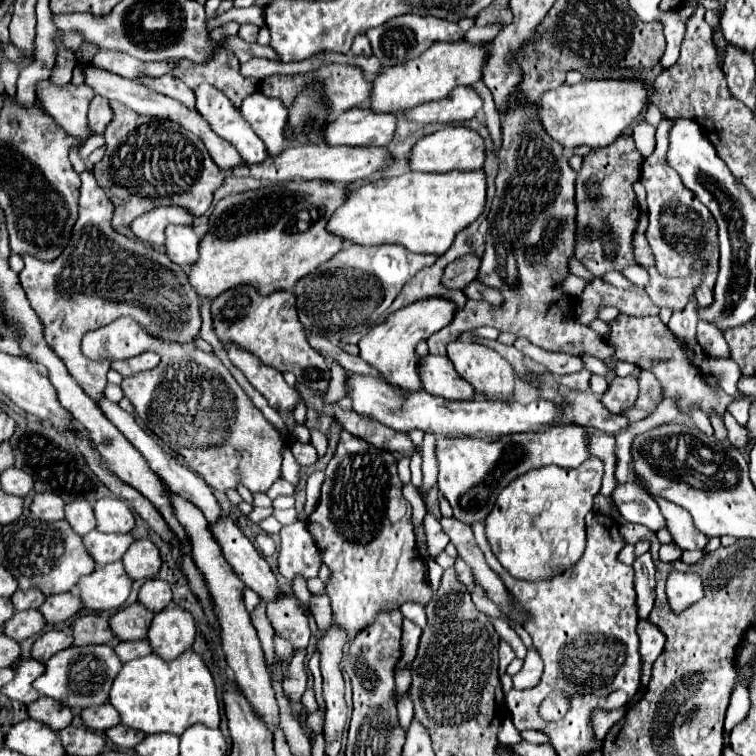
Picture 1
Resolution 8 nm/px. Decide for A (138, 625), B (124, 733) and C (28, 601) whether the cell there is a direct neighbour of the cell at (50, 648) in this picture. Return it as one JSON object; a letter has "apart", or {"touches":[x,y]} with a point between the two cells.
{"A":"apart","B":"apart","C":"apart"}

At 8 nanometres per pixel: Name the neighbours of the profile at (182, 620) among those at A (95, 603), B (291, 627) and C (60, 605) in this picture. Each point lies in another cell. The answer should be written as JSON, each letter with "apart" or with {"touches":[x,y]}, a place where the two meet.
{"A":"apart","B":"apart","C":"apart"}

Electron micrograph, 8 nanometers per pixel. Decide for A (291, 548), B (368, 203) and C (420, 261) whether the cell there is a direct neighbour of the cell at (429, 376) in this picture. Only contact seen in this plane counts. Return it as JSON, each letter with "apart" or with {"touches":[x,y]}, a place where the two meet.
{"A":"apart","B":"apart","C":"apart"}

